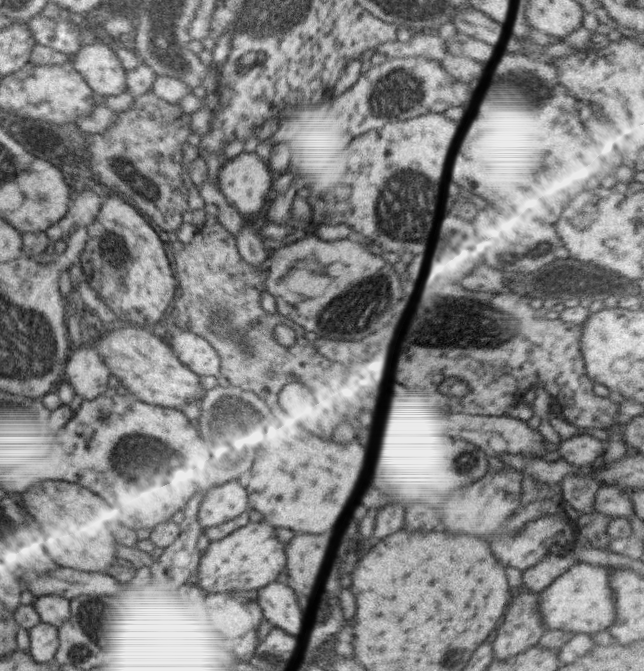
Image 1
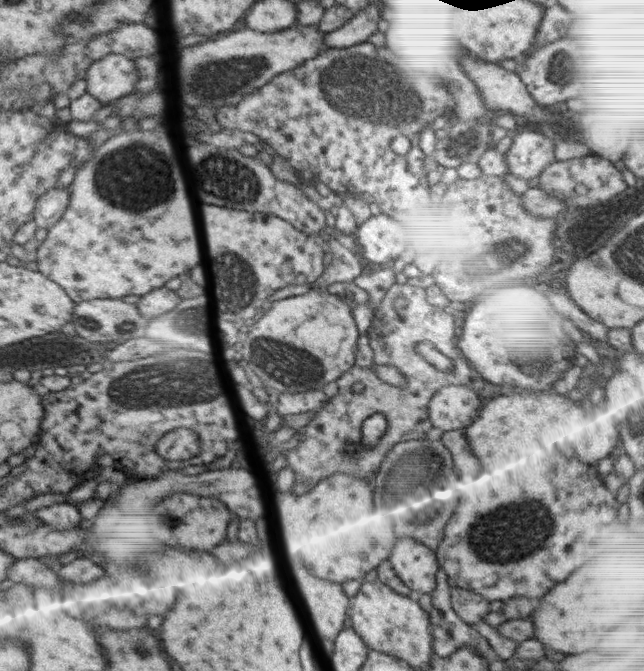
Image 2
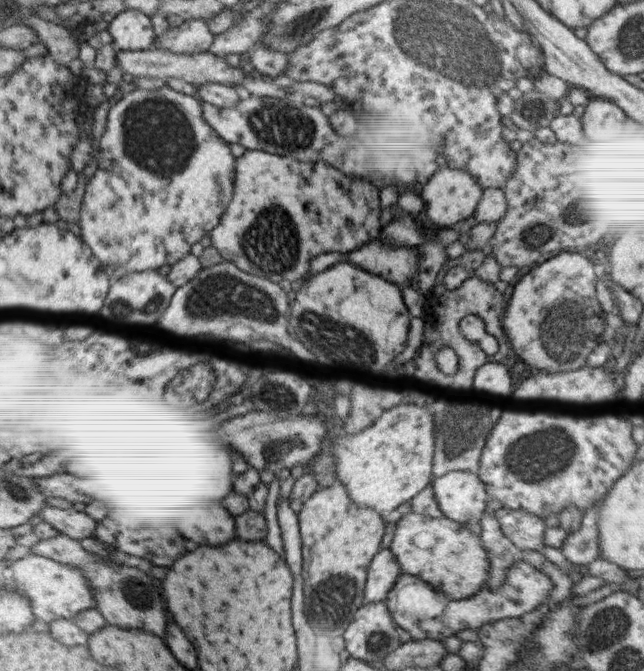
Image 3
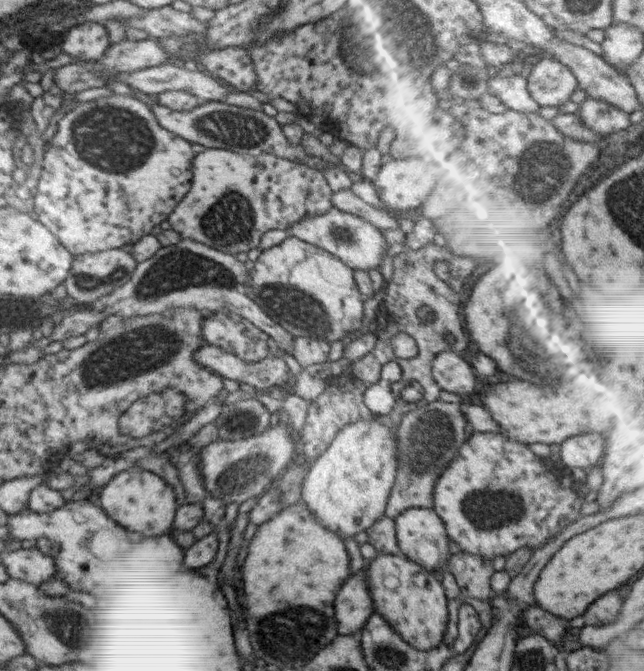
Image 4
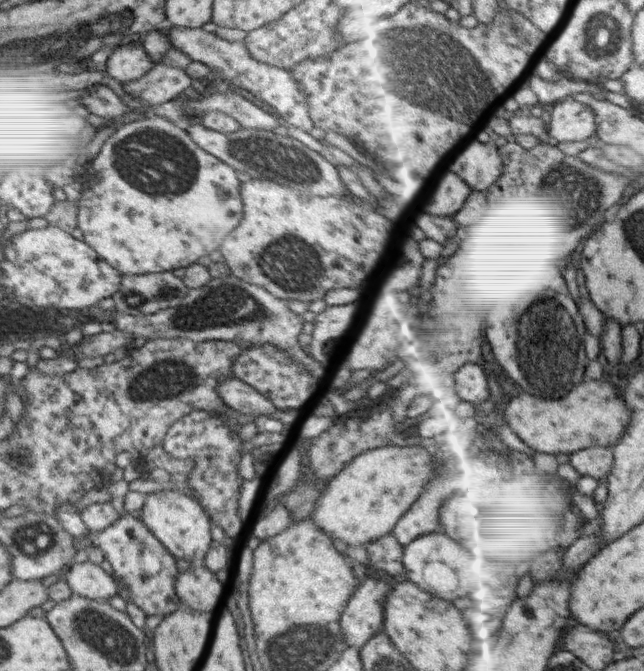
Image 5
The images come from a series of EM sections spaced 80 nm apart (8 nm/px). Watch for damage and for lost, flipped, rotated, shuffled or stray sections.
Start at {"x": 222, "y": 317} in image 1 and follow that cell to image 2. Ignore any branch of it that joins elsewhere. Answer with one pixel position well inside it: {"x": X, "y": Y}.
{"x": 394, "y": 332}

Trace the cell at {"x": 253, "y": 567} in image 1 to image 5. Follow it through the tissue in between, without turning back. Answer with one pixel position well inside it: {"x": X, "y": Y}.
{"x": 427, "y": 630}

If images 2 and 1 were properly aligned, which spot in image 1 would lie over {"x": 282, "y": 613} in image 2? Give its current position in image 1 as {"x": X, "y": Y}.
{"x": 380, "y": 571}

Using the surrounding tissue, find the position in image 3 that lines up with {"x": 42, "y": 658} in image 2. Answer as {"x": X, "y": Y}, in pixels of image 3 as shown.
{"x": 48, "y": 593}

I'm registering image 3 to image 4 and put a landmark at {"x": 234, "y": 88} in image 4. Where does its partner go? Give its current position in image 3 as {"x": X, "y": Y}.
{"x": 275, "y": 79}

